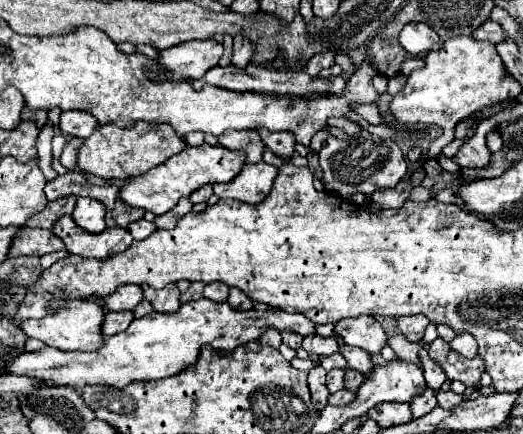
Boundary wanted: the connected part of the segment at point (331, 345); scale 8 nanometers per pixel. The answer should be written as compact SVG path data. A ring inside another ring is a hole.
M311 334L311 336L303 338L303 348L313 356L329 356L339 350L339 344L337 344L335 336L325 338L319 334Z

